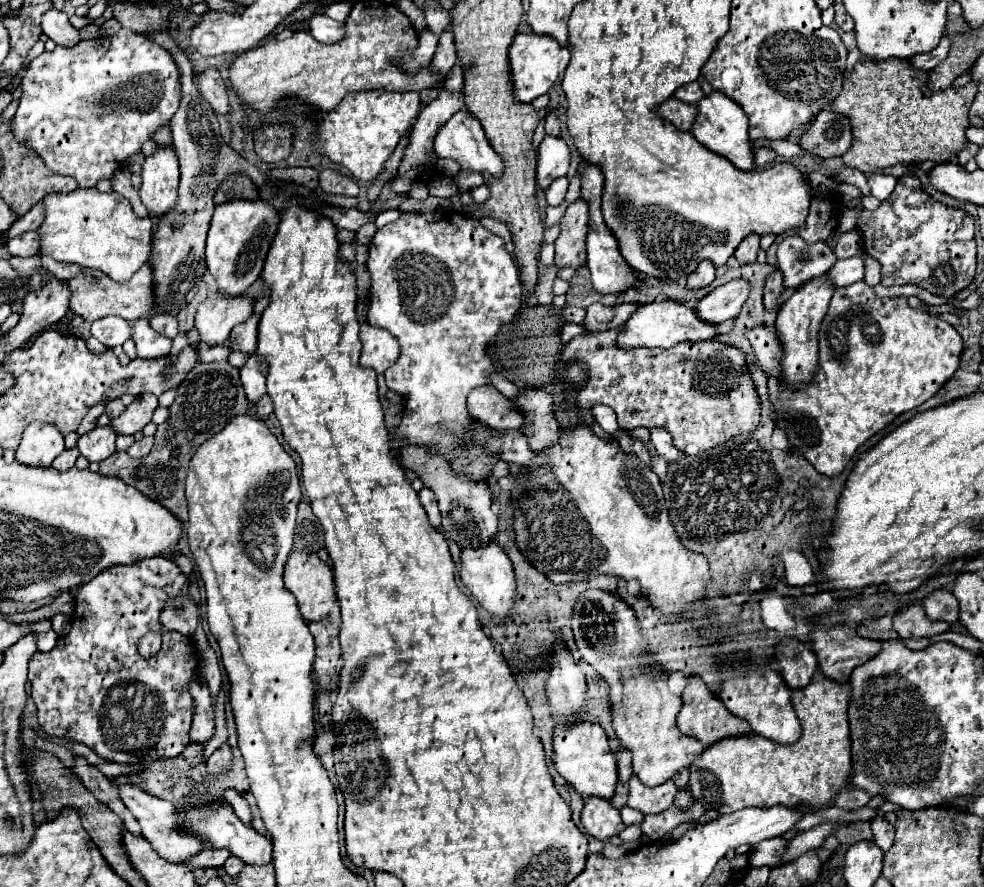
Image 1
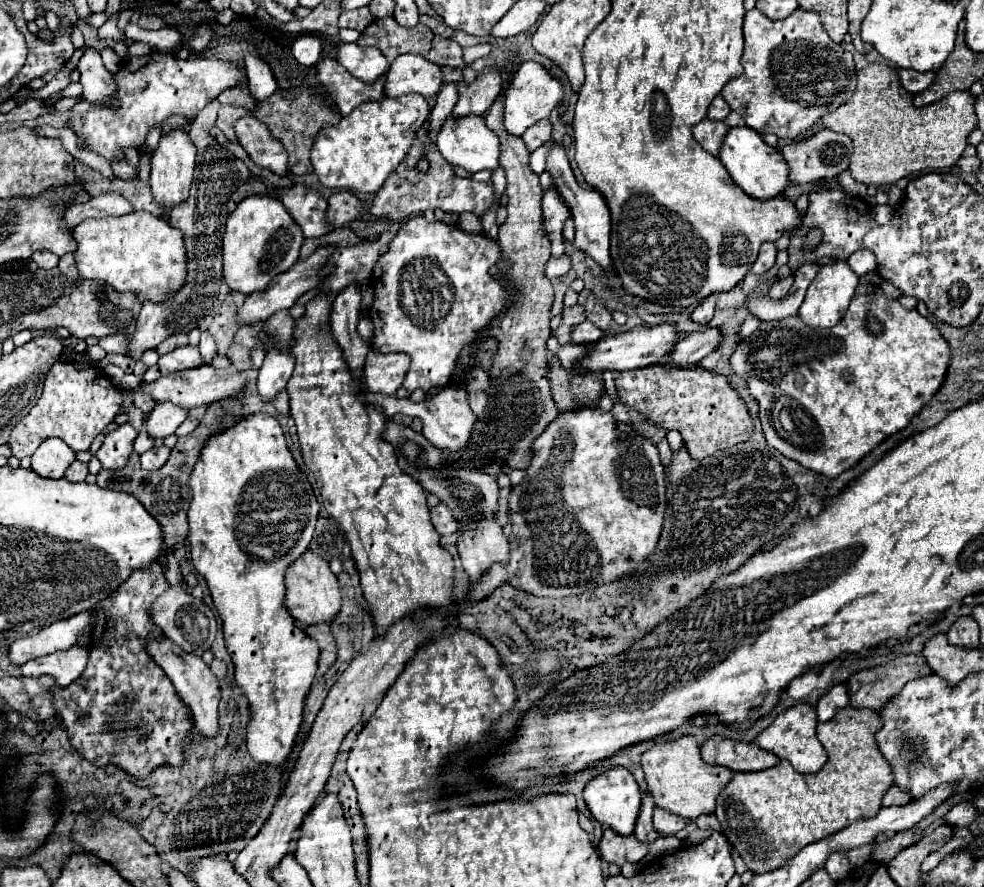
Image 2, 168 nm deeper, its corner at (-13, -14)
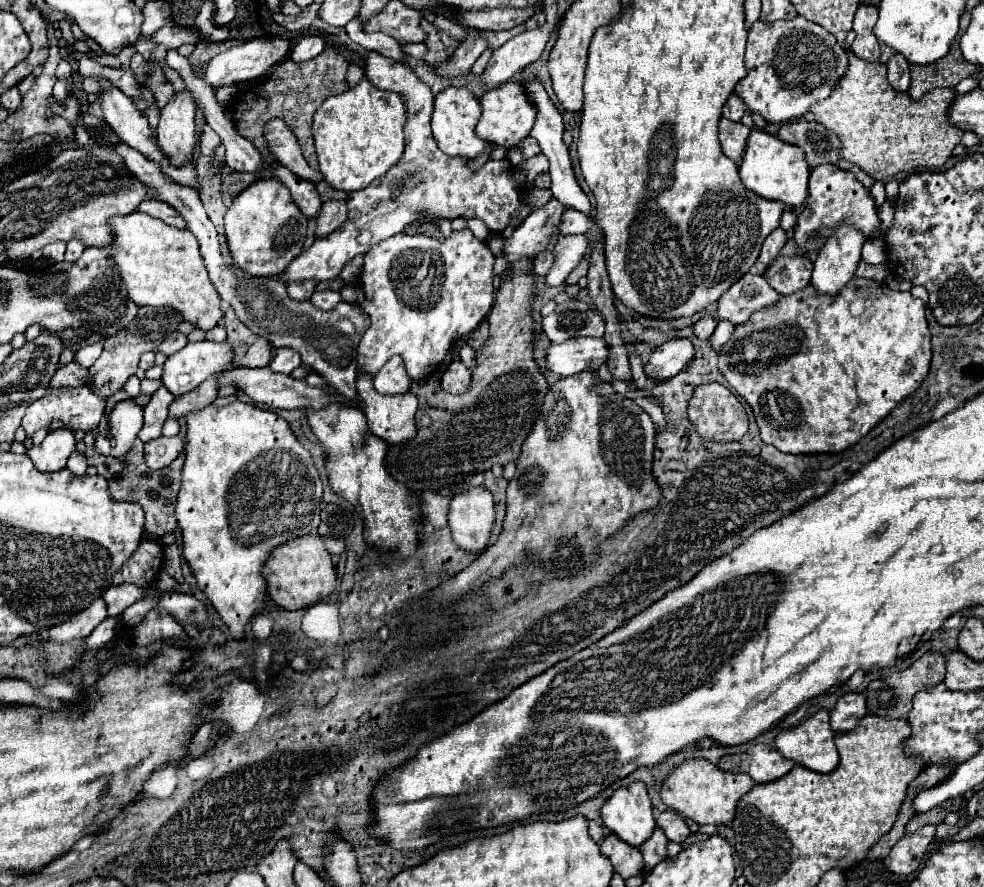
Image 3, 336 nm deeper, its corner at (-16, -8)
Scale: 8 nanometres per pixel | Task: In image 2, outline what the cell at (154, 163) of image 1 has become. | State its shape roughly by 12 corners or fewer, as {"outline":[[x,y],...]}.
{"outline":[[163,135],[151,155],[151,193],[161,207],[189,197],[195,145]]}

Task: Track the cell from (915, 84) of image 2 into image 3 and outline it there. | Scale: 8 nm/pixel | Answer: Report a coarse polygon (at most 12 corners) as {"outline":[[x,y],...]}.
{"outline":[[896,53],[888,59],[888,83],[906,91],[908,61]]}

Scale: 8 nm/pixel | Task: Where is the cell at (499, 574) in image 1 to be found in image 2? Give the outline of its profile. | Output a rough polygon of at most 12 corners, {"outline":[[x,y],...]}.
{"outline":[[495,521],[459,531],[459,557],[473,583],[509,563],[509,539]]}

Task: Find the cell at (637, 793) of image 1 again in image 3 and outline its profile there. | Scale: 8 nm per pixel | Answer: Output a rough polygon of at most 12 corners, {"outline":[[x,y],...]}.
{"outline":[[674,811],[660,813],[656,823],[668,841],[690,835],[686,821]]}

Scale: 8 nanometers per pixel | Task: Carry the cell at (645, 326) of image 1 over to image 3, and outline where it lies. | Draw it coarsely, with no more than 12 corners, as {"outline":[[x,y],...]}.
{"outline":[[604,339],[552,343],[546,369],[558,377],[598,369],[608,359]]}

